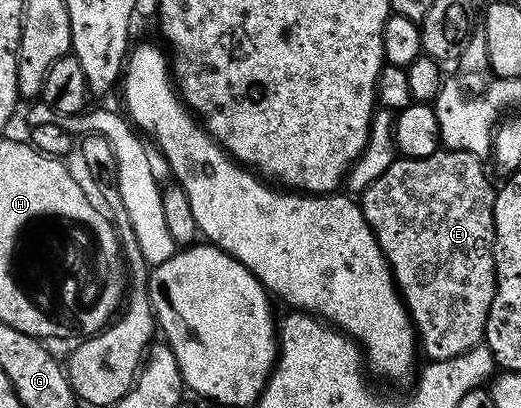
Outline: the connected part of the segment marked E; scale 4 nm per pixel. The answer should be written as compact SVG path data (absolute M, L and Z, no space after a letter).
M438 150L426 158L397 158L389 168L381 174L373 184L368 185L359 193L358 203L386 262L390 266L392 276L396 279L396 287L404 298L404 307L412 318L418 337L418 348L421 353L428 355L429 361L449 360L464 356L466 350L476 348L481 344L486 330L486 318L490 314L490 302L494 302L496 293L496 263L494 262L494 246L496 245L496 227L494 226L494 202L497 189L492 188L488 176L484 173L481 157L469 152L458 150Z

